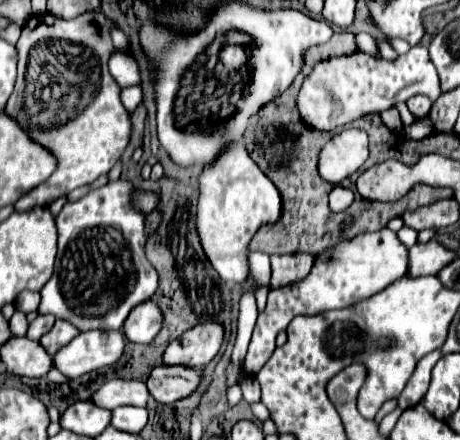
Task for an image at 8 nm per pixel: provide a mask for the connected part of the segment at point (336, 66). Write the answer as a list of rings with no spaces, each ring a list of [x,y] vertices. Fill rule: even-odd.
[[[411,47],[395,61],[387,61],[383,57],[377,59],[359,49],[351,55],[339,55],[317,63],[303,81],[297,107],[301,121],[307,127],[333,131],[363,115],[379,115],[413,95],[427,95],[429,99],[437,99],[441,95],[439,77],[435,65],[429,59],[427,47]]]

